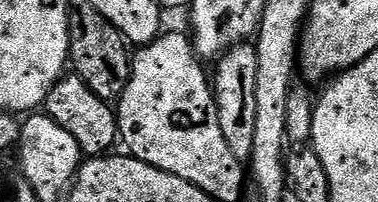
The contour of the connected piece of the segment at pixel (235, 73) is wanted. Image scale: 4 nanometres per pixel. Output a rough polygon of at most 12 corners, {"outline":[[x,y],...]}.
{"outline":[[249,43],[218,60],[214,97],[231,155],[255,147],[258,55]]}

